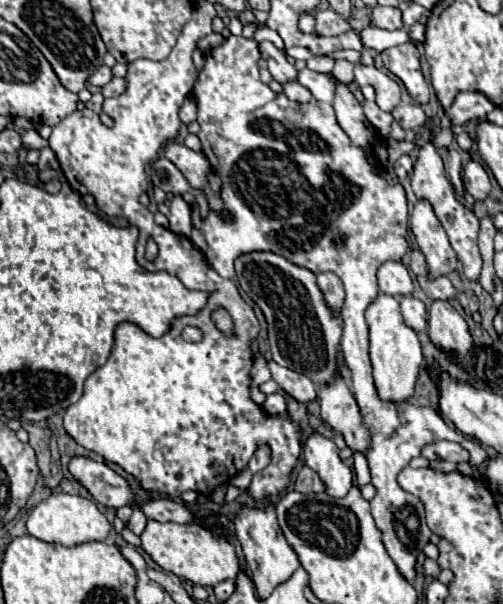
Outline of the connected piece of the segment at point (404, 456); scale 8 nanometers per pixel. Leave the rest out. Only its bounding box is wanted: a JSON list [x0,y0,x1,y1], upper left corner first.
[191,36,463,578]

